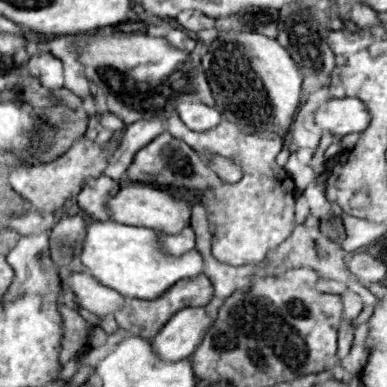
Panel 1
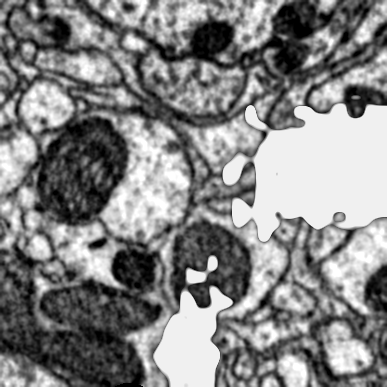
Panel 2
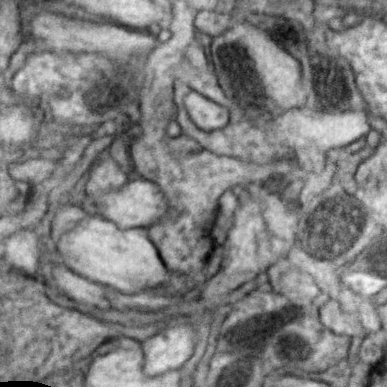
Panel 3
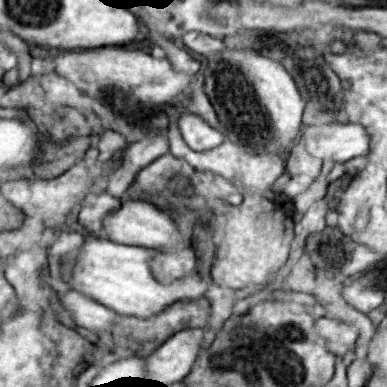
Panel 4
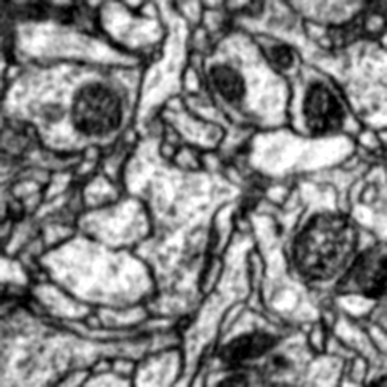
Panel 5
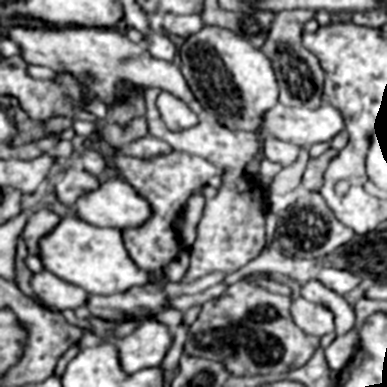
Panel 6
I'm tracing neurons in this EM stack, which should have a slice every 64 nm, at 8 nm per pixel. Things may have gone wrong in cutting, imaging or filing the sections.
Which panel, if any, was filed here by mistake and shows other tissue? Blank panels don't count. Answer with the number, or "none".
2

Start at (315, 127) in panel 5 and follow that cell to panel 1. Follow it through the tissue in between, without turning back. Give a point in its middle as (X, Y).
(304, 26)

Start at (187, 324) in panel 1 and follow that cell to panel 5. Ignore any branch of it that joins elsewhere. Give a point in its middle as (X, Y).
(155, 376)

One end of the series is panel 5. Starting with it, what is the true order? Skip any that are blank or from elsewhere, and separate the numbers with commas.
5, 3, 6, 4, 1

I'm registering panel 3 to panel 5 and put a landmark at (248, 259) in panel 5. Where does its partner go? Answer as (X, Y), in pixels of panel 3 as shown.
(255, 240)

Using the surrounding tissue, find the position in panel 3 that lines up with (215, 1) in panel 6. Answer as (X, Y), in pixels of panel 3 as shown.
(246, 1)

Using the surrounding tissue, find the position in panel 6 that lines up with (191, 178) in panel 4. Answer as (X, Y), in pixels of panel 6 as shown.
(169, 159)

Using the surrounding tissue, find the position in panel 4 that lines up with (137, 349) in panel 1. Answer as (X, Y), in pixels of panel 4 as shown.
(134, 368)

